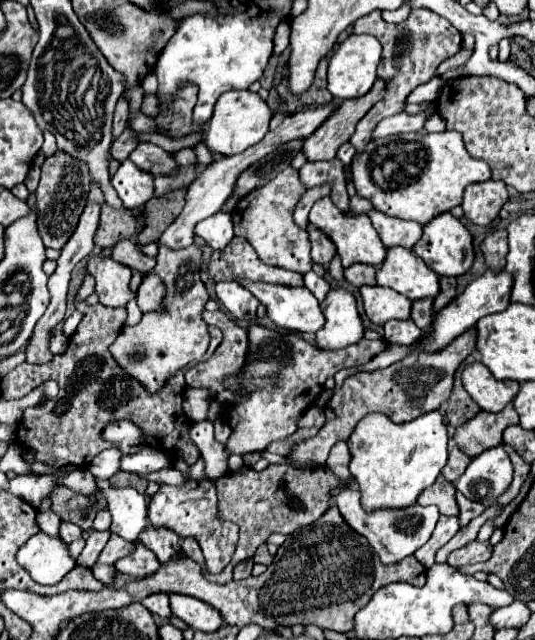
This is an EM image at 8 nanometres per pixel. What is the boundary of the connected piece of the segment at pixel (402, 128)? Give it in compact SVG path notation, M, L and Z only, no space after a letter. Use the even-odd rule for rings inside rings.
M432 101L426 111L420 111L416 115L408 115L402 111L400 115L394 115L394 117L380 121L372 137L388 137L388 135L396 135L396 133L420 131L424 127L424 123L428 121L428 117L434 113L436 113L436 101Z

